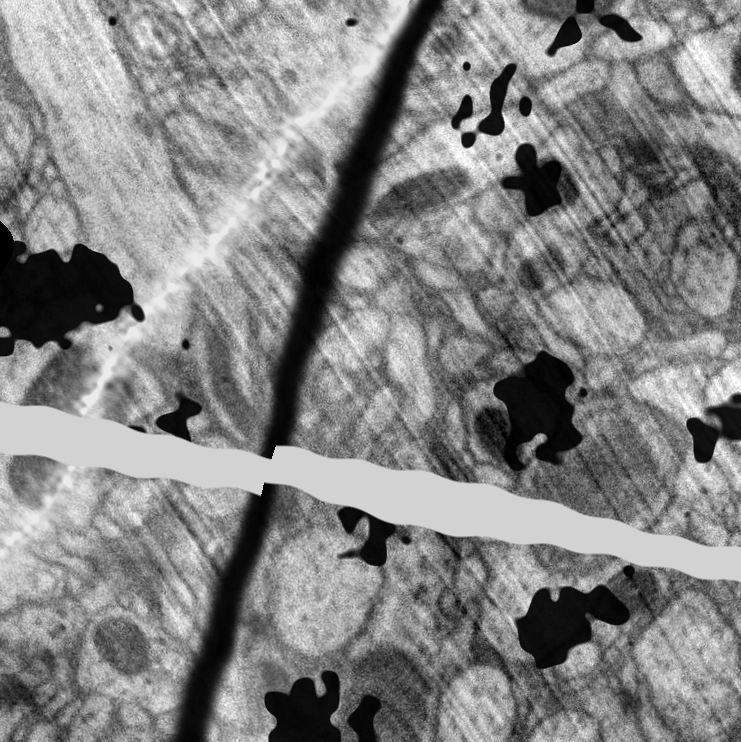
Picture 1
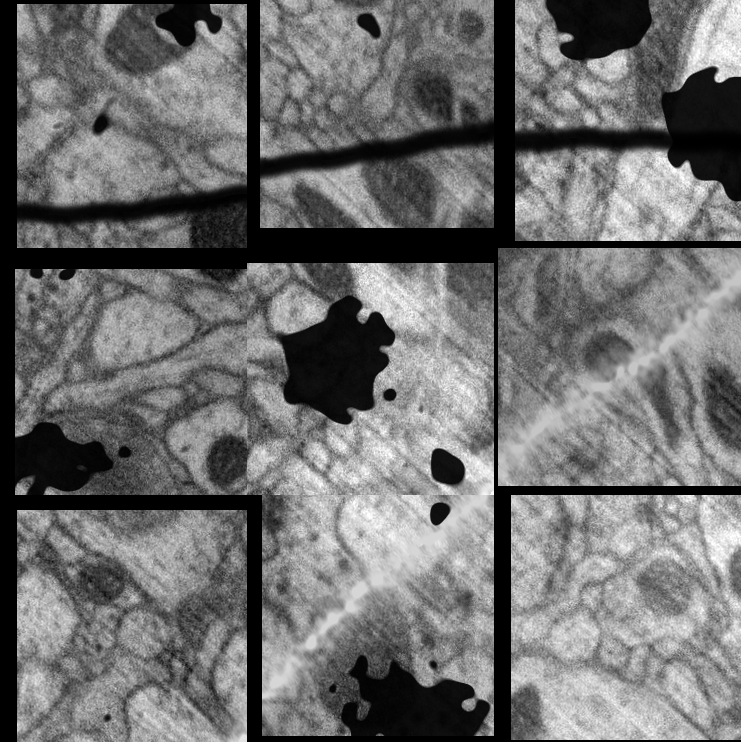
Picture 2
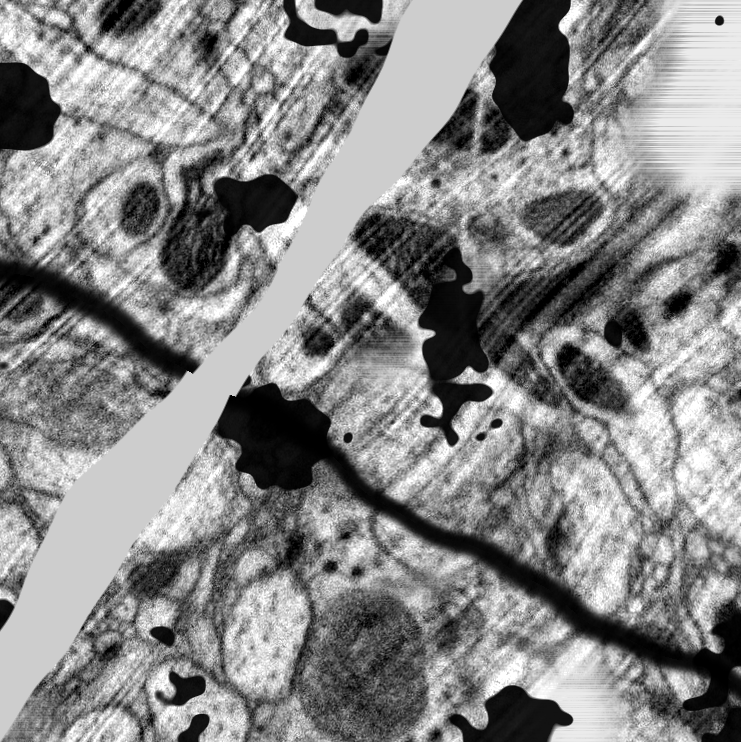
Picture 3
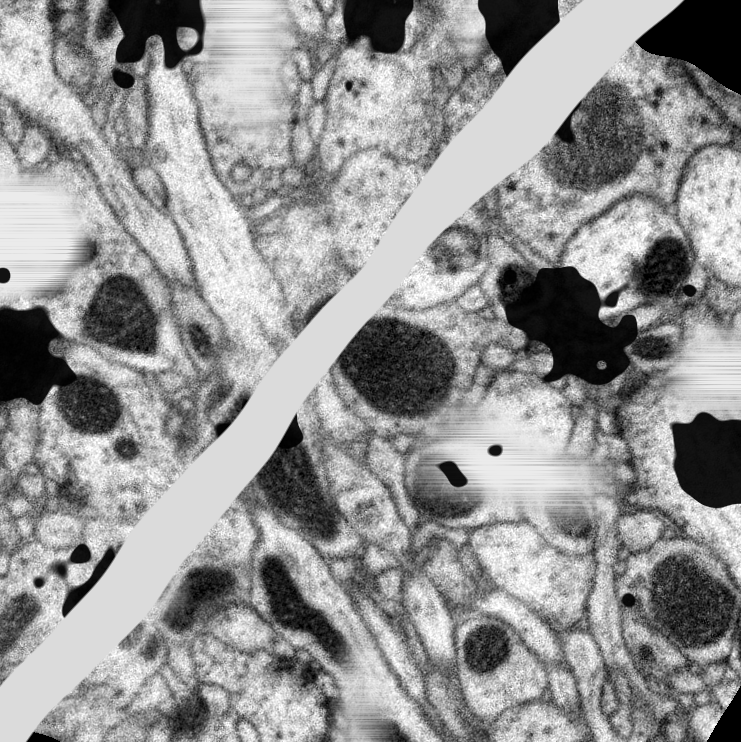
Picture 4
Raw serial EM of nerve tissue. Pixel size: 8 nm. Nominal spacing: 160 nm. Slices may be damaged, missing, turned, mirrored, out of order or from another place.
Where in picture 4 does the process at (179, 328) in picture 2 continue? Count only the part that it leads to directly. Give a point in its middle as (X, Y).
(517, 558)

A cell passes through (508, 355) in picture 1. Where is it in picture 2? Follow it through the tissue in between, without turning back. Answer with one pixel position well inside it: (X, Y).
(168, 399)

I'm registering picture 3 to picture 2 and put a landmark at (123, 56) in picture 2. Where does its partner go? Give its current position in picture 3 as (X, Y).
(97, 33)

